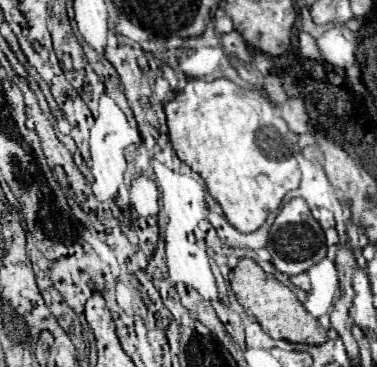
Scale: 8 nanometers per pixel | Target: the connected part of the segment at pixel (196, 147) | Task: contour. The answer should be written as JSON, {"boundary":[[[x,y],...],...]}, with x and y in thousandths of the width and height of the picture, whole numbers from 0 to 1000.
{"boundary":[[[512,213],[512,218],[496,223],[496,234],[491,234],[485,245],[475,245],[475,251],[464,256],[459,272],[448,272],[448,278],[438,283],[438,316],[443,316],[443,343],[448,343],[448,381],[454,381],[454,392],[459,392],[464,414],[469,414],[469,425],[475,425],[475,436],[485,436],[512,469],[523,469],[523,474],[544,490],[554,529],[581,550],[581,561],[592,567],[602,599],[607,599],[634,632],[676,632],[676,627],[687,627],[692,610],[708,599],[708,589],[714,589],[724,572],[740,567],[751,534],[756,534],[767,518],[782,518],[782,512],[793,507],[793,496],[798,496],[798,469],[793,469],[788,436],[782,436],[777,409],[772,409],[772,387],[777,387],[777,381],[772,381],[772,360],[767,360],[761,338],[751,332],[751,322],[735,316],[735,305],[729,305],[719,272],[714,272],[698,251],[687,251],[687,245],[650,245],[650,240],[618,229],[618,223],[602,218],[602,213],[570,213],[570,218],[517,218],[517,213]]]}

